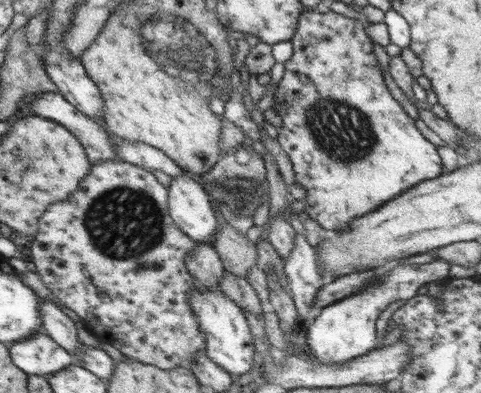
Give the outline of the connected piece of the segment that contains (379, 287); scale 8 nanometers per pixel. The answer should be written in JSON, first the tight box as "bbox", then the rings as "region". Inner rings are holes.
{"bbox":[306,256,450,365],"region":[[[437,256],[436,261],[424,265],[398,265],[387,269],[375,283],[363,288],[363,291],[351,294],[318,312],[312,324],[306,329],[311,356],[324,364],[340,365],[368,354],[377,346],[378,332],[376,321],[380,314],[396,300],[410,300],[421,286],[448,276],[450,263]]]}

